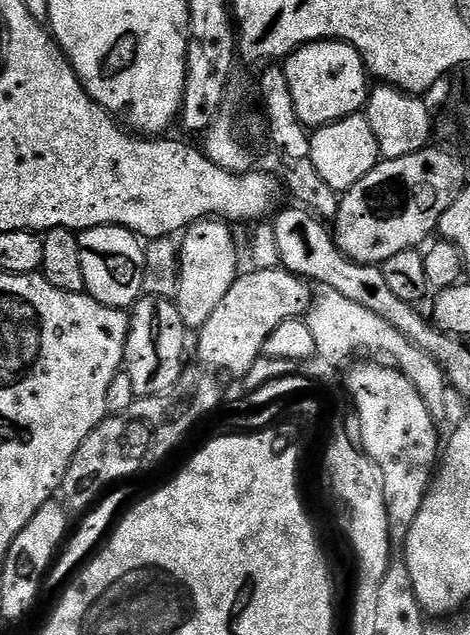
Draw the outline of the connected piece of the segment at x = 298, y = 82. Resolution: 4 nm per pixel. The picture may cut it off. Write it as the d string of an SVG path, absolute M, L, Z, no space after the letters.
M306 42L304 46L299 46L287 55L282 67L289 80L293 108L297 108L297 116L308 128L328 126L345 116L360 113L367 105L367 66L357 48L353 48L347 42Z

